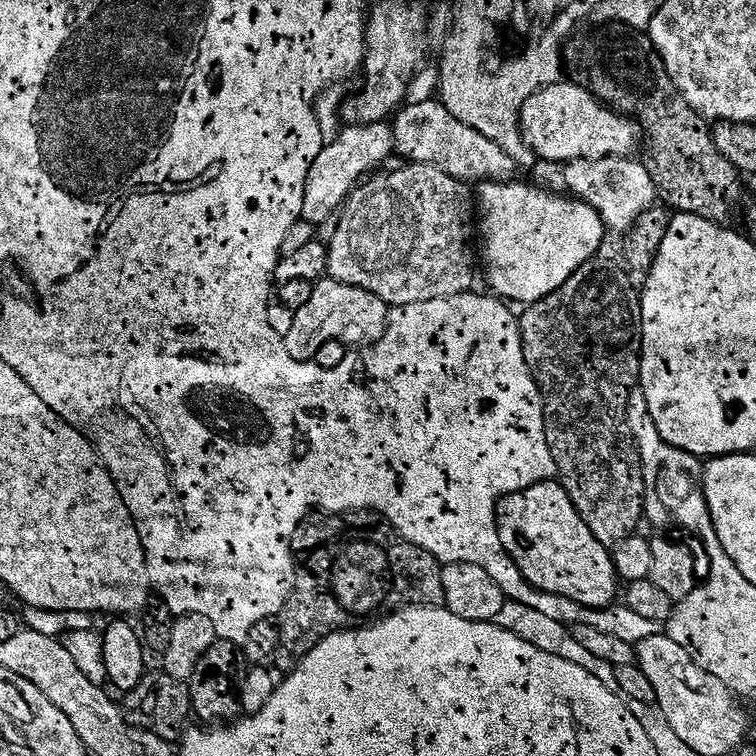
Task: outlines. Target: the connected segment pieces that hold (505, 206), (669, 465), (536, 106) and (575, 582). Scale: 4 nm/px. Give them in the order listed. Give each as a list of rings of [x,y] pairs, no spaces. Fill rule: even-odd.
[[[484,182],[479,185],[478,191],[478,212],[484,215],[484,256],[488,259],[488,284],[493,293],[499,299],[505,302],[513,302],[517,300],[520,306],[526,306],[532,299],[544,295],[546,292],[551,292],[552,288],[556,288],[561,280],[568,276],[572,269],[584,260],[585,256],[596,248],[597,241],[600,241],[600,221],[596,219],[593,212],[589,212],[588,204],[583,200],[573,198],[571,195],[563,194],[564,196],[555,196],[552,192],[547,192],[544,188],[535,188],[532,184],[516,184],[517,182]]]
[[[639,386],[632,389],[627,412],[635,445],[638,446],[640,461],[643,464],[643,482],[647,482],[648,472],[660,472],[656,480],[664,480],[664,484],[668,484],[668,492],[660,492],[660,488],[652,488],[652,492],[644,492],[645,519],[658,528],[684,530],[684,520],[680,520],[680,516],[674,516],[672,513],[672,508],[676,508],[676,504],[668,504],[668,500],[680,500],[684,492],[696,492],[696,496],[704,496],[701,459],[690,455],[683,447],[670,447],[665,442],[658,433],[653,415],[650,414],[645,391]],[[664,496],[668,496],[668,500],[664,500]]]
[[[561,82],[534,94],[524,106],[520,116],[520,135],[544,160],[553,160],[557,166],[574,160],[604,160],[607,156],[631,157],[638,148],[638,128],[629,117],[611,109],[597,100],[587,88],[575,82]]]
[[[555,479],[532,484],[501,498],[496,512],[502,546],[537,592],[558,594],[587,608],[601,610],[618,600],[613,553],[590,534],[590,526],[582,522],[563,484]]]

